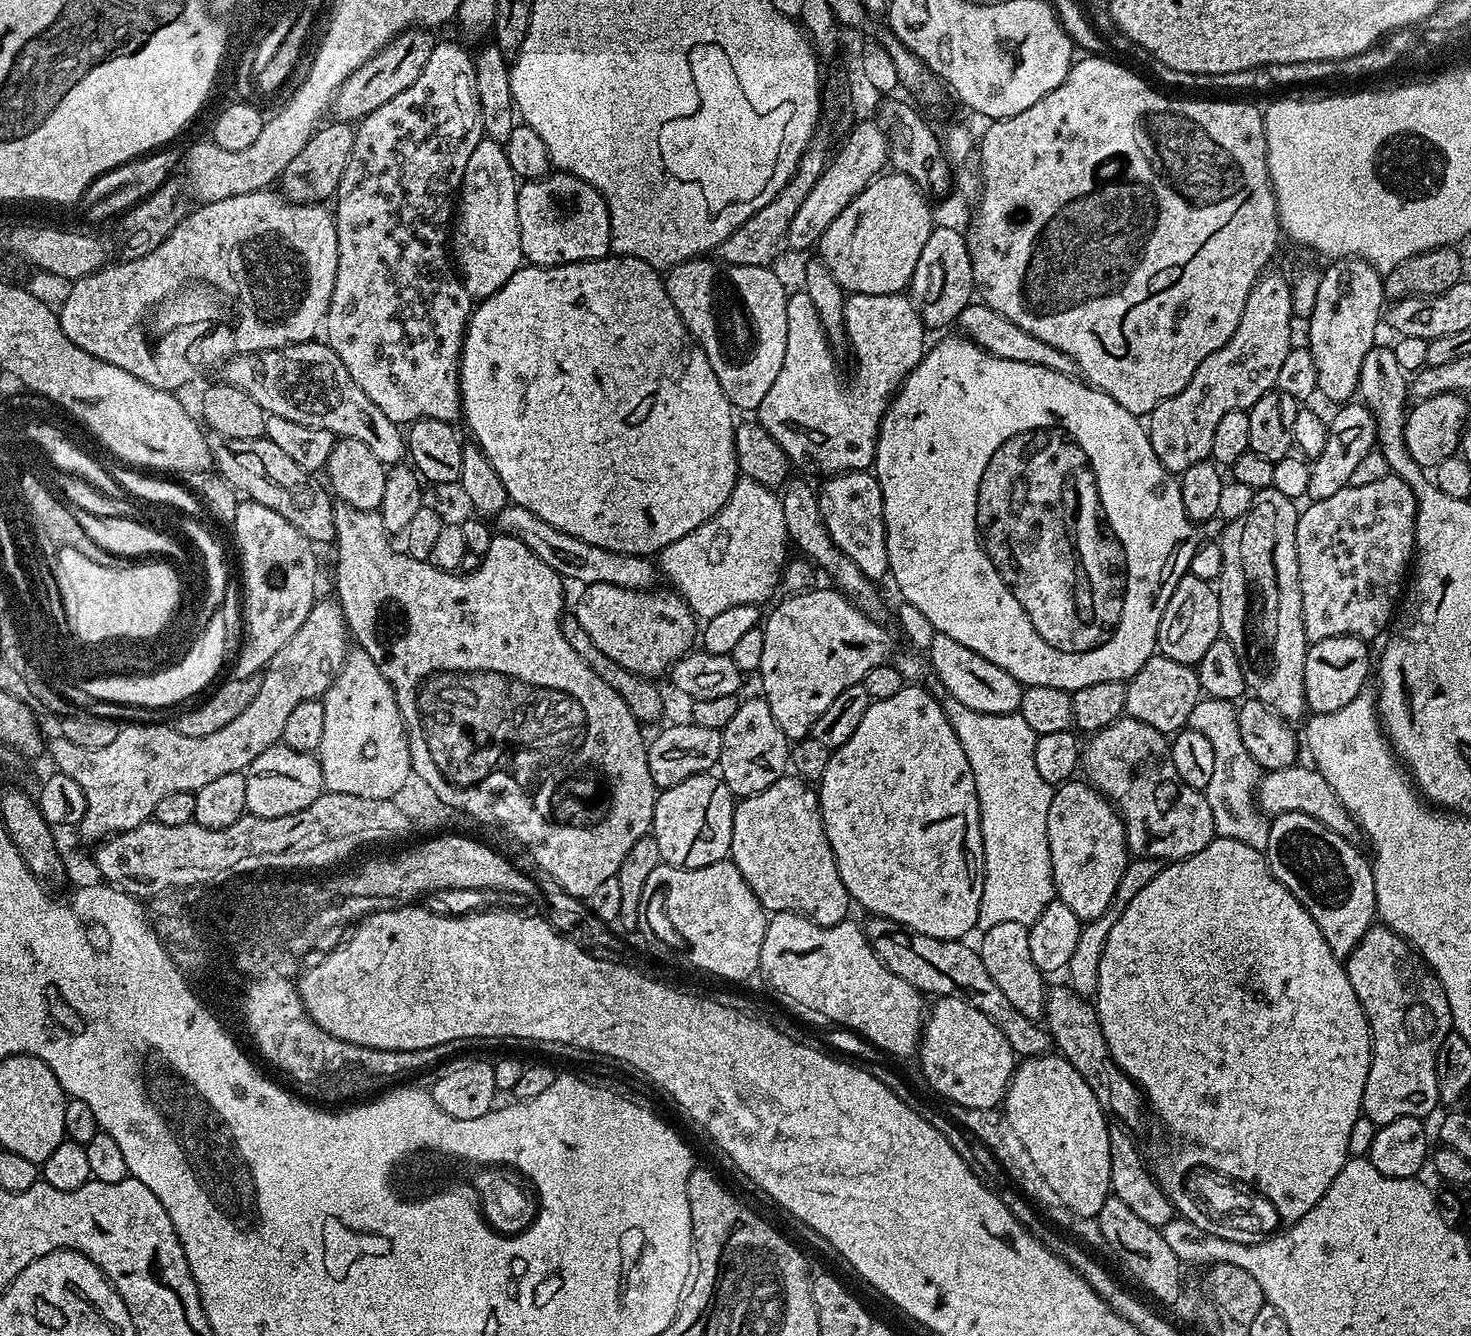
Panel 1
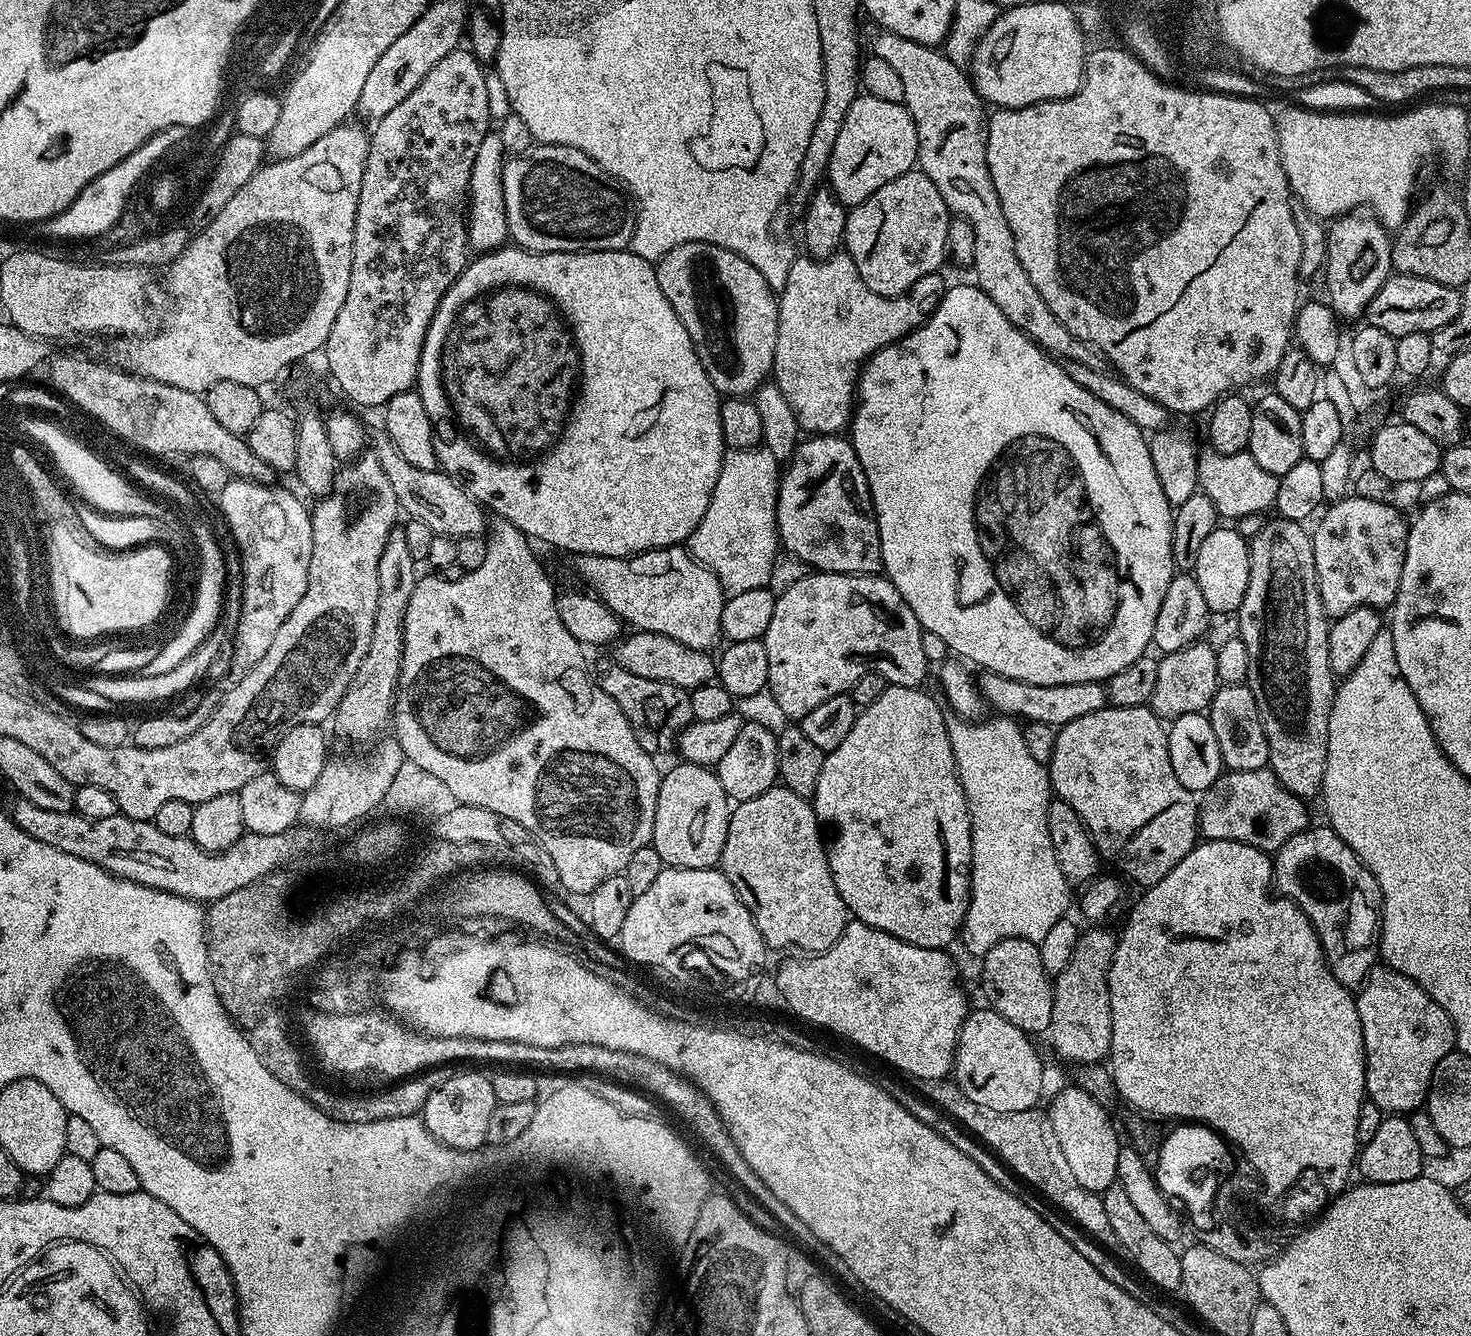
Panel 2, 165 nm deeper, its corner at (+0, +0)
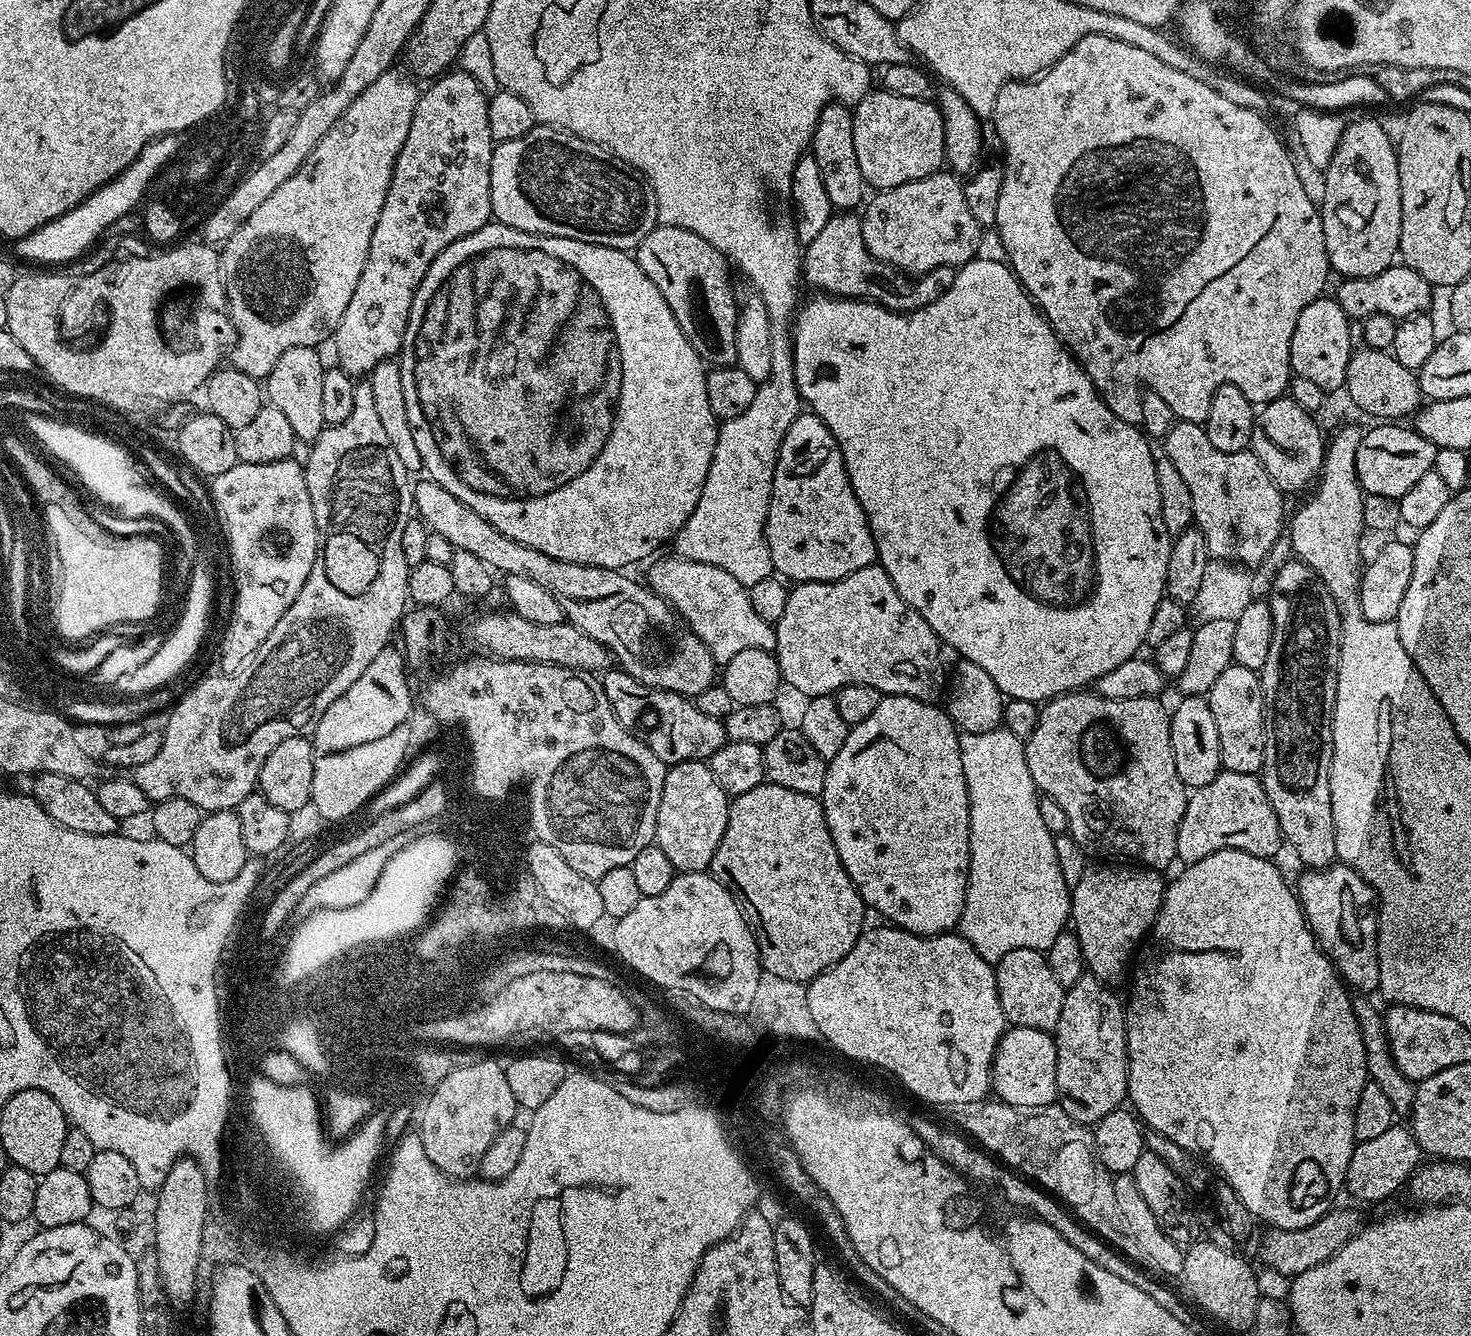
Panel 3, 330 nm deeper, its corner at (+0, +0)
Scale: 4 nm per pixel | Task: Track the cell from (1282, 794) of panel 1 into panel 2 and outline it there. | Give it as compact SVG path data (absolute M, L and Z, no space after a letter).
M1271 768L1225 771L1215 780L1199 801L1199 835L1204 840L1233 840L1246 846L1254 846L1263 852L1274 854L1294 834L1309 827L1308 808L1303 799L1278 782Z

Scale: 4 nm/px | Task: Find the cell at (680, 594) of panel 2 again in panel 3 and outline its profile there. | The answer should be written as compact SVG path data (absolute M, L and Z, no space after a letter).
M675 554L663 556L653 559L647 565L647 587L651 588L656 596L661 596L692 632L698 634L702 642L706 642L717 665L722 666L730 662L730 658L734 658L734 654L739 654L741 650L757 648L775 653L775 627L766 623L754 610L754 606L750 606L745 584L738 582L738 578L726 574L726 570L718 566L694 562Z

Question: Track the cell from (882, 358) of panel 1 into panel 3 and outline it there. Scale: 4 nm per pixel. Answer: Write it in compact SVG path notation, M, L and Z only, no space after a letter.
M848 210L837 211L825 224L815 229L814 235L816 237L806 244L802 252L802 280L807 287L809 284L810 287L817 288L815 291L820 294L850 300L870 300L892 312L913 312L922 306L930 306L930 302L942 298L942 294L950 290L957 274L957 269L950 266L938 266L913 278L911 275L899 272L896 268L891 268L889 264L883 264L881 260L874 258L874 254L870 254L870 250L866 250L866 242L862 242L860 216Z

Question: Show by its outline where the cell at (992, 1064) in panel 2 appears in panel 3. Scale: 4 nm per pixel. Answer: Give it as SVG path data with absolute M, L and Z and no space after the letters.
M1009 1027L992 1059L991 1091L1010 1106L1046 1106L1057 1103L1056 1041L1052 1032Z

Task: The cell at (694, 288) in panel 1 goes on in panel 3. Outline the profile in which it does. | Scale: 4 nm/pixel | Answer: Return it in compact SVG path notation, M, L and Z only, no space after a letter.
M660 224L642 238L634 255L646 278L666 298L666 306L670 306L682 334L686 334L705 365L717 368L735 365L738 295L732 289L729 261L722 253L690 230Z

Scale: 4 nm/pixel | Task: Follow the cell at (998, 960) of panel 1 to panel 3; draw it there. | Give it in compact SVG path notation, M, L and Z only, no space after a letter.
M1029 948L1010 950L1010 954L1003 956L994 967L998 1002L1002 1002L1005 1021L1018 1028L1052 1032L1058 1017L1062 1015L1062 998L1066 990L1058 978L1054 978L1054 970L1050 970L1047 955Z

